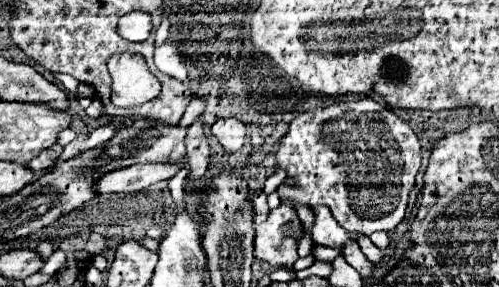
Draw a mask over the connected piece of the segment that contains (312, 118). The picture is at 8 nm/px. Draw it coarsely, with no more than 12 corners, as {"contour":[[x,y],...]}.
{"contour":[[373,99],[295,115],[283,203],[401,223],[421,145]]}

